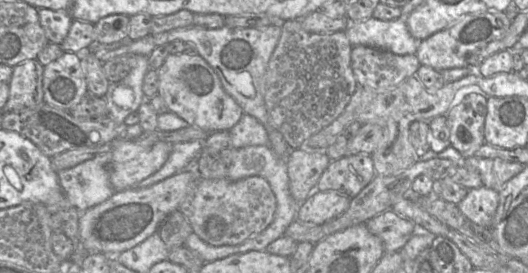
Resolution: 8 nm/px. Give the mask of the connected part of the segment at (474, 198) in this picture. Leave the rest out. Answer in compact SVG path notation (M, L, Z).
M480 186L478 188L469 189L466 197L456 205L459 211L471 222L485 228L490 228L498 207L498 203L499 192Z

